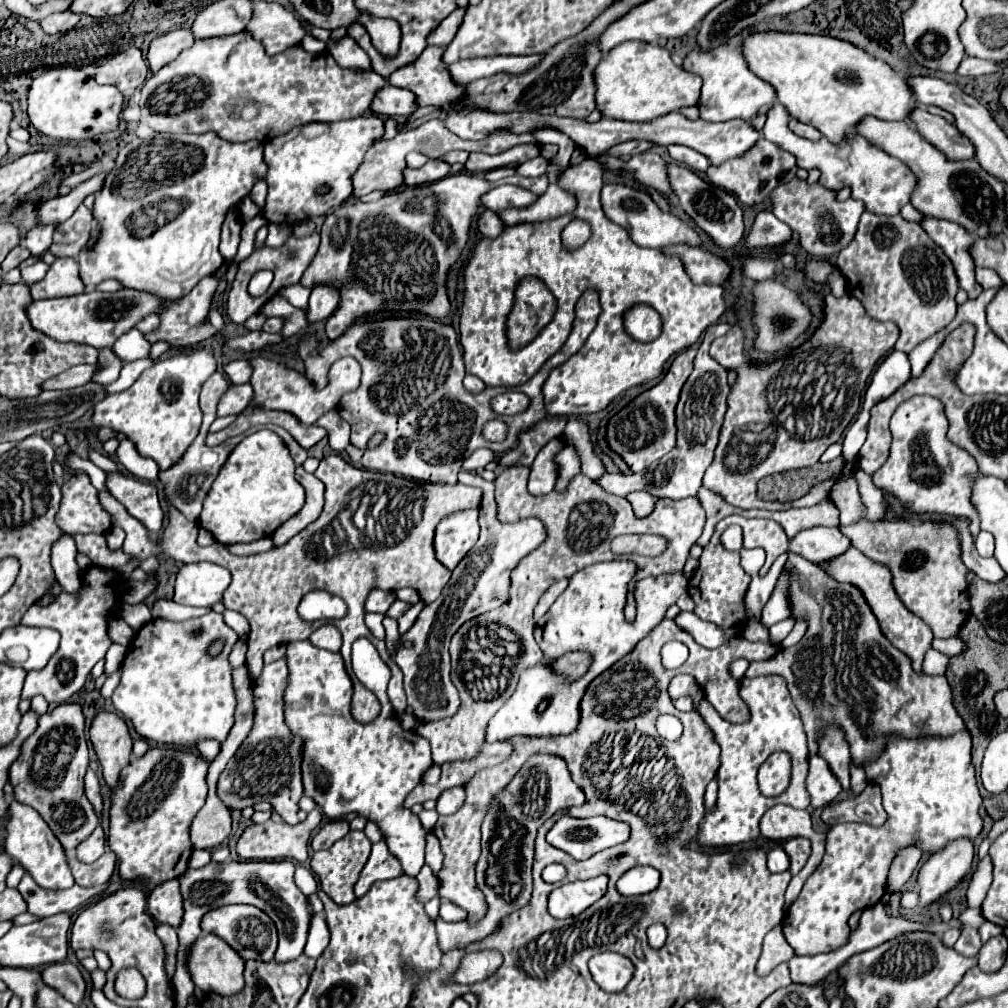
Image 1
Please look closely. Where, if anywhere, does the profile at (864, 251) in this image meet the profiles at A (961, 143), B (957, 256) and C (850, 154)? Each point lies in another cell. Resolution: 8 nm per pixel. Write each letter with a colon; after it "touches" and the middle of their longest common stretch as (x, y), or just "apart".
A: apart
B: touches (942, 251)
C: touches (881, 214)

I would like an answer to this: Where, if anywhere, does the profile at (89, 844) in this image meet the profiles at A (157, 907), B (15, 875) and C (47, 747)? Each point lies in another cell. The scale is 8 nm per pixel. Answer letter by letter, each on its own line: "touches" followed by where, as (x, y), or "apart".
A: apart
B: apart
C: touches (86, 837)

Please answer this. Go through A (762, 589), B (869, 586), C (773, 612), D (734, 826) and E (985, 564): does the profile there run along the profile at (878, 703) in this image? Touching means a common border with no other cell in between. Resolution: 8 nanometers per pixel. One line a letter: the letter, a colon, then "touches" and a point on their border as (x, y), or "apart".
A: touches (784, 562)
B: touches (873, 615)
C: touches (786, 594)
D: touches (790, 699)
E: apart

